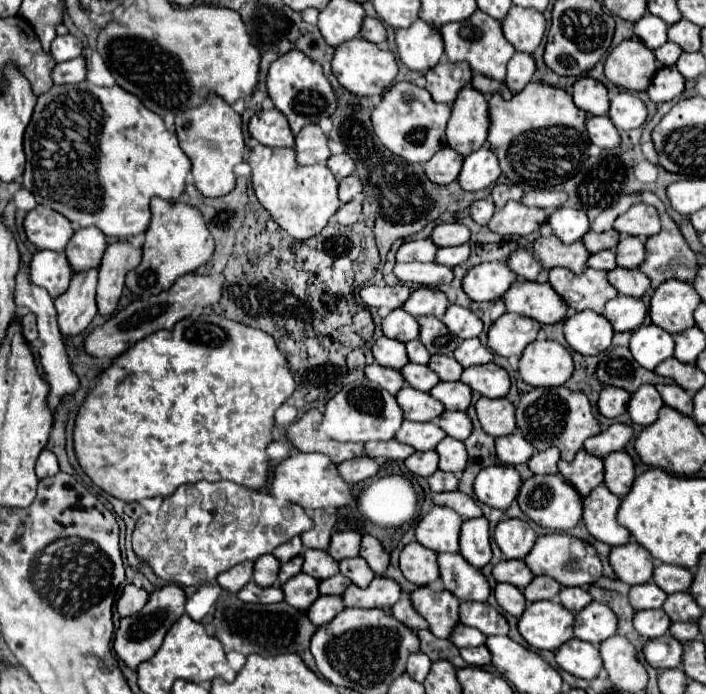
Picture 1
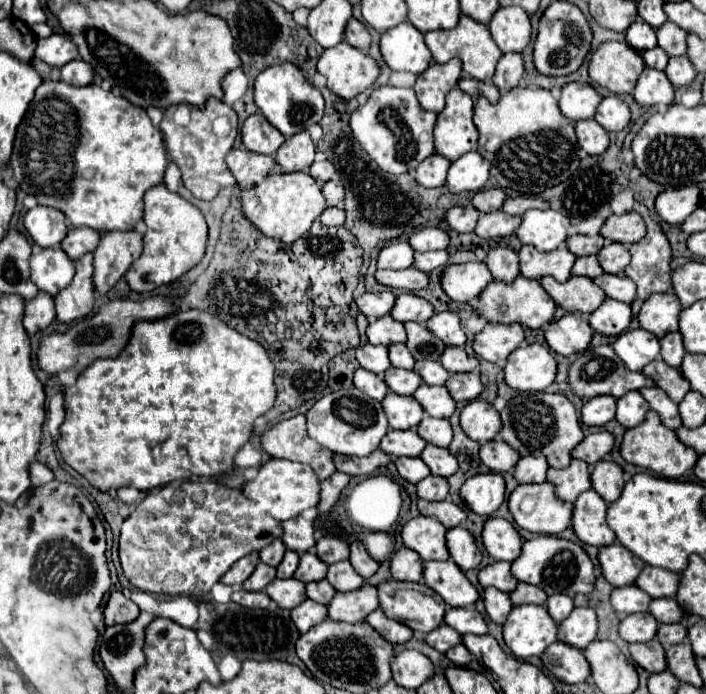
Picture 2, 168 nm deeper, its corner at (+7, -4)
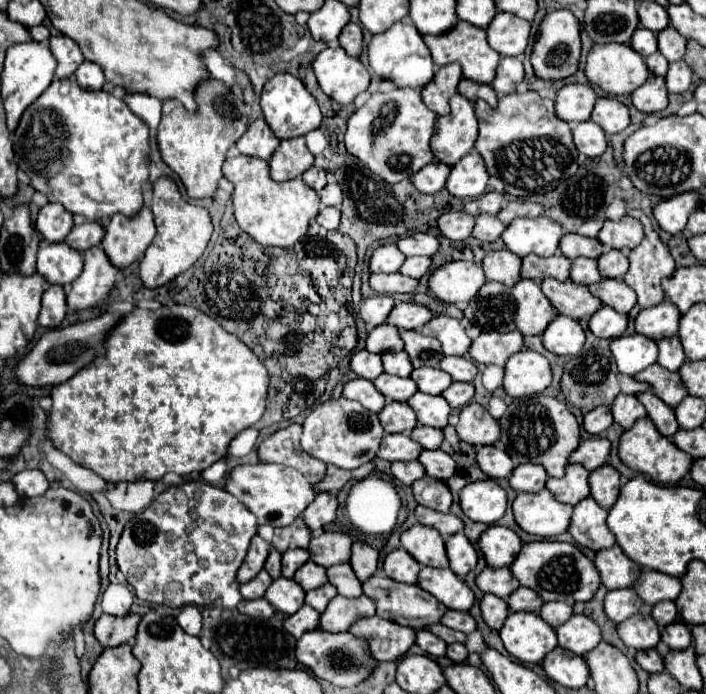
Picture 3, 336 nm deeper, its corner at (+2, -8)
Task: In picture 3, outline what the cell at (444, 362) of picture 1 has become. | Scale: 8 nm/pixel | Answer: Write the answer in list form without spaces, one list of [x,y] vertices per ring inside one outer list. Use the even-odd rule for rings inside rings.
[[[435,367],[413,369],[411,379],[417,383],[419,391],[429,393],[429,395],[441,395],[447,389],[447,385],[453,383],[449,373],[443,373],[441,369],[435,369]]]

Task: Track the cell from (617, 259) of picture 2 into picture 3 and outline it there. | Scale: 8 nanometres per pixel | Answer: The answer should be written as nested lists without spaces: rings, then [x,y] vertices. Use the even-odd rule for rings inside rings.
[[[609,249],[609,251],[605,251],[599,259],[597,259],[597,263],[599,263],[599,273],[601,273],[601,277],[609,277],[609,279],[621,279],[625,273],[627,273],[627,269],[629,269],[629,259],[627,259],[627,255],[623,253],[623,251],[617,251],[617,249]]]

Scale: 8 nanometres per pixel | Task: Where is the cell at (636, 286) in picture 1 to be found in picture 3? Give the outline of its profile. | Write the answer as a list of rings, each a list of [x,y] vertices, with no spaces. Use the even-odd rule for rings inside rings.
[[[603,279],[603,281],[595,283],[595,285],[591,285],[589,291],[597,299],[601,299],[603,305],[613,307],[617,313],[625,313],[627,315],[637,303],[635,291],[629,289],[623,279]]]

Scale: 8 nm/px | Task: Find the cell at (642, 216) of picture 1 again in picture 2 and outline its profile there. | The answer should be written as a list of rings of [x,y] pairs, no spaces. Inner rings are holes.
[[[628,211],[624,215],[610,215],[600,235],[610,241],[632,245],[632,243],[638,243],[646,235],[646,225],[636,211]]]

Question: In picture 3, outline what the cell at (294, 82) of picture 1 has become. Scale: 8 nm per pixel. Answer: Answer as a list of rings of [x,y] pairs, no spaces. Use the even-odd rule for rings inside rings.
[[[279,73],[265,83],[263,93],[261,93],[261,109],[263,109],[267,125],[271,127],[277,139],[293,139],[321,125],[321,111],[315,97],[305,89],[301,79],[289,73]]]

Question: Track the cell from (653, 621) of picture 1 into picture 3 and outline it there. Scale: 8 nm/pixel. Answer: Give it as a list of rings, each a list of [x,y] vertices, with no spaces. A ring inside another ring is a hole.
[[[635,613],[631,619],[617,625],[617,633],[627,647],[651,649],[659,643],[661,633],[649,613]]]

